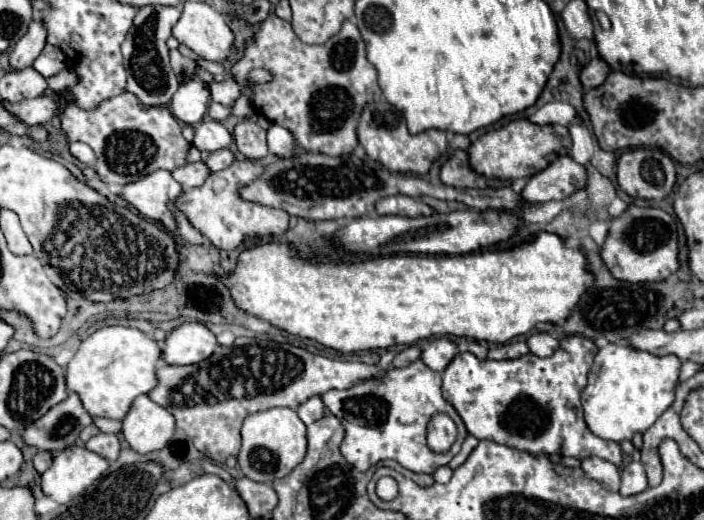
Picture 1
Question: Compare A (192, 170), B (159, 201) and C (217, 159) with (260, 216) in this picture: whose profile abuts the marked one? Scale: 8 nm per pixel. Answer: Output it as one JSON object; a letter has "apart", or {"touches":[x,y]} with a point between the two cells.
{"A":{"touches":[201,184]},"B":{"touches":[188,217]},"C":{"touches":[226,167]}}

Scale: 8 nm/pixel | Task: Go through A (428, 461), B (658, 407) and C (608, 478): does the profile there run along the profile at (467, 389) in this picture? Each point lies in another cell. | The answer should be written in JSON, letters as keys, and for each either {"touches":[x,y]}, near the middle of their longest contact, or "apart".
{"A":{"touches":[452,405]},"B":{"touches":[582,405]},"C":{"touches":[602,459]}}

